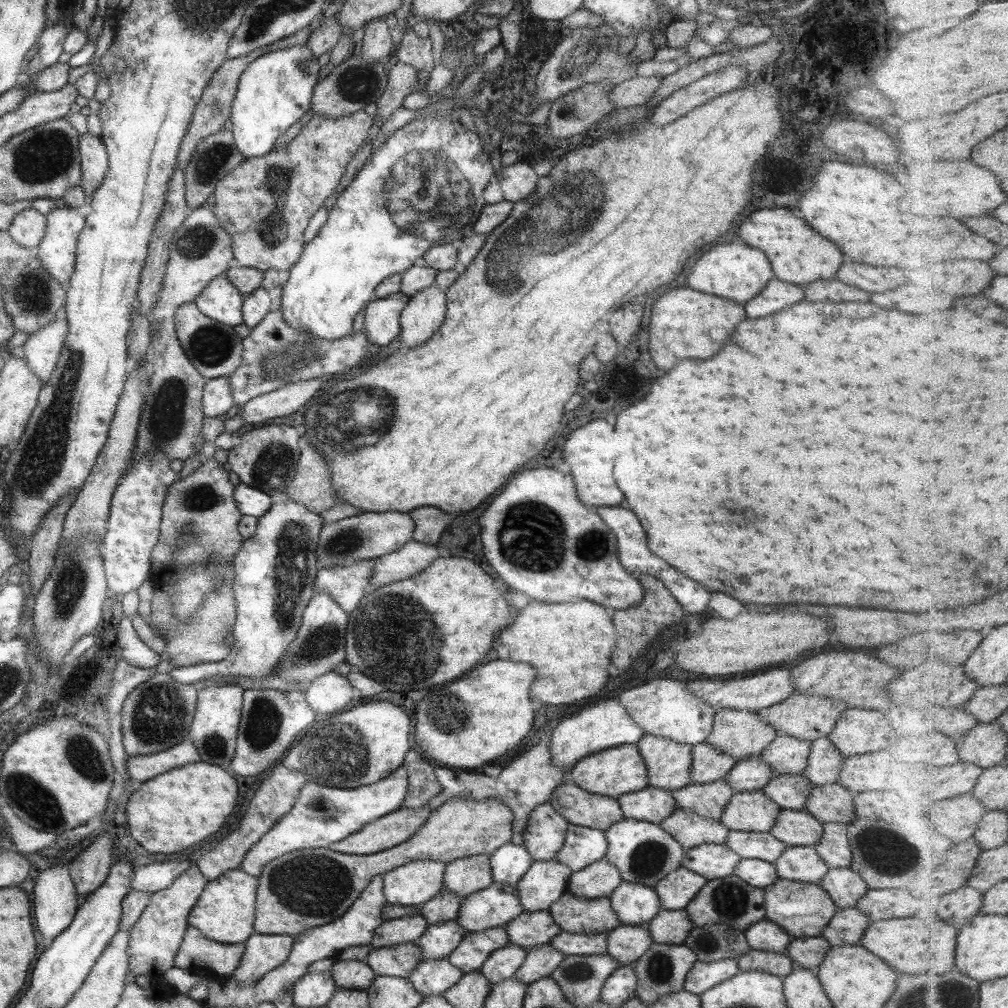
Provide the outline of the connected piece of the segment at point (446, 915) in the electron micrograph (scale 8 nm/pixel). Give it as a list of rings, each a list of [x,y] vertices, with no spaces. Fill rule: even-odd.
[[[442,887],[435,896],[418,906],[417,912],[427,925],[434,925],[457,918],[459,906],[459,897]]]

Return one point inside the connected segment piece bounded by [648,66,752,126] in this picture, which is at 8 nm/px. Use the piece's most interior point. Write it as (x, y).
(680, 101)

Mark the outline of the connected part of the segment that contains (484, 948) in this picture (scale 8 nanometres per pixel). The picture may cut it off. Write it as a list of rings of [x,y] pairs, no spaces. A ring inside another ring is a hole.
[[[504,925],[481,932],[467,932],[446,958],[457,970],[468,973],[478,970],[493,950],[507,945]]]

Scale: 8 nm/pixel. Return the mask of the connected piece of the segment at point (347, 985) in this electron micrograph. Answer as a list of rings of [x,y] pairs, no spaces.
[[[342,960],[335,961],[329,976],[333,977],[335,988],[365,990],[376,974],[369,969],[364,961]]]

